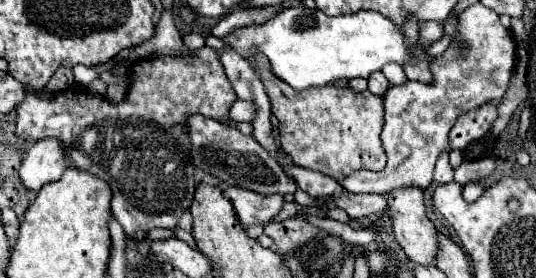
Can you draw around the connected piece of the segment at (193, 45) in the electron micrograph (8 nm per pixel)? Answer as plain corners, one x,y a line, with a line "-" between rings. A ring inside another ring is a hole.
188,33
188,35
184,35
184,45
190,51
198,51
198,49
204,47
204,35
200,35
200,33

